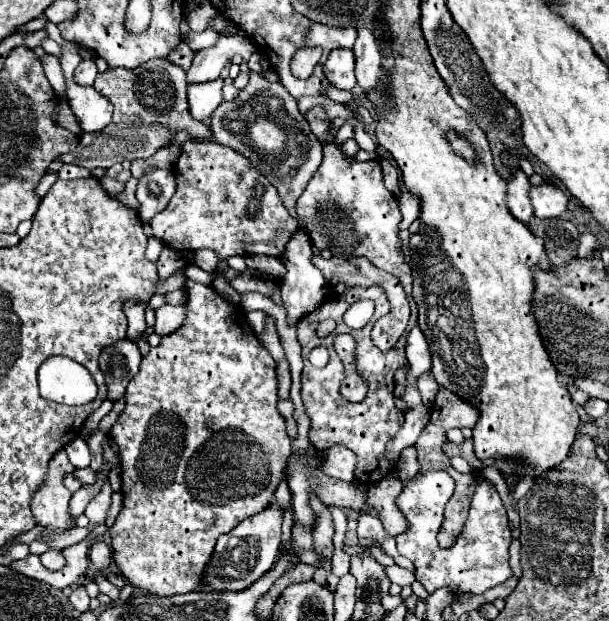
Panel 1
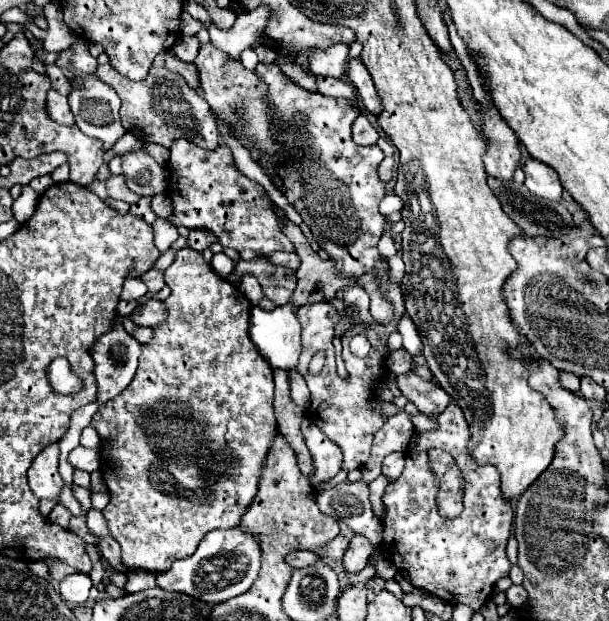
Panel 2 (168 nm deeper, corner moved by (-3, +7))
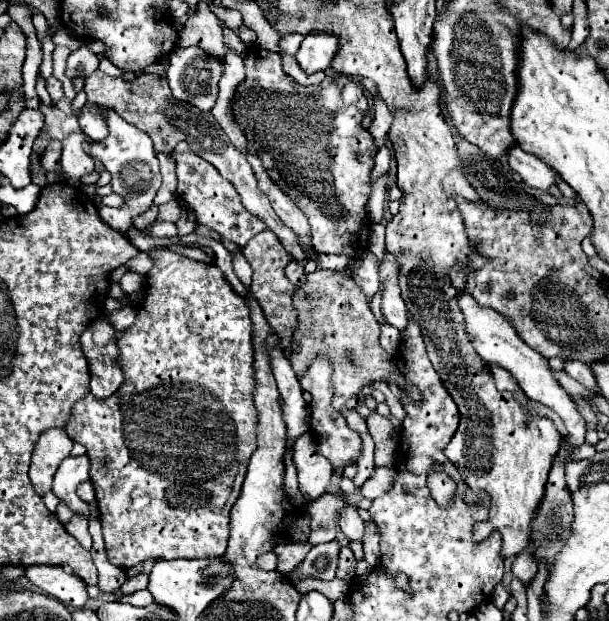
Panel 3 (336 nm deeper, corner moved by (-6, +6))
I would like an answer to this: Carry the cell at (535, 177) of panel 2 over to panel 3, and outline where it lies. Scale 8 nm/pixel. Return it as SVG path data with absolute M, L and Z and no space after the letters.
M512 146L508 150L508 164L514 172L518 172L522 176L524 184L528 184L532 188L540 188L540 190L548 190L550 186L554 186L554 180L558 176L540 158L524 152L518 146Z

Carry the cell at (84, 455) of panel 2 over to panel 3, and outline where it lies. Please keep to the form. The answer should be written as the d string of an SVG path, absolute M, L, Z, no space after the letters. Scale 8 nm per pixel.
M68 456L58 466L52 484L52 492L56 494L56 498L60 498L60 502L64 502L74 514L84 516L86 520L90 520L90 506L78 498L76 488L80 482L88 478L90 478L90 460L86 460L84 456Z

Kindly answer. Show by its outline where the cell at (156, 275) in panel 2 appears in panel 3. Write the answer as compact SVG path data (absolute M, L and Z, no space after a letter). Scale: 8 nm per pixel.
M126 272L122 278L120 278L120 288L124 294L134 294L142 288L144 284L144 276L142 274L136 274L136 272Z

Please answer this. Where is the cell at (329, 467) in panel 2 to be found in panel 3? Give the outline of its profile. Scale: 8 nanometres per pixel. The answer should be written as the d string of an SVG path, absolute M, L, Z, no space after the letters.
M310 432L302 434L298 442L294 444L294 464L298 472L298 488L306 500L320 498L332 478L332 466L318 454L318 450L312 444Z

